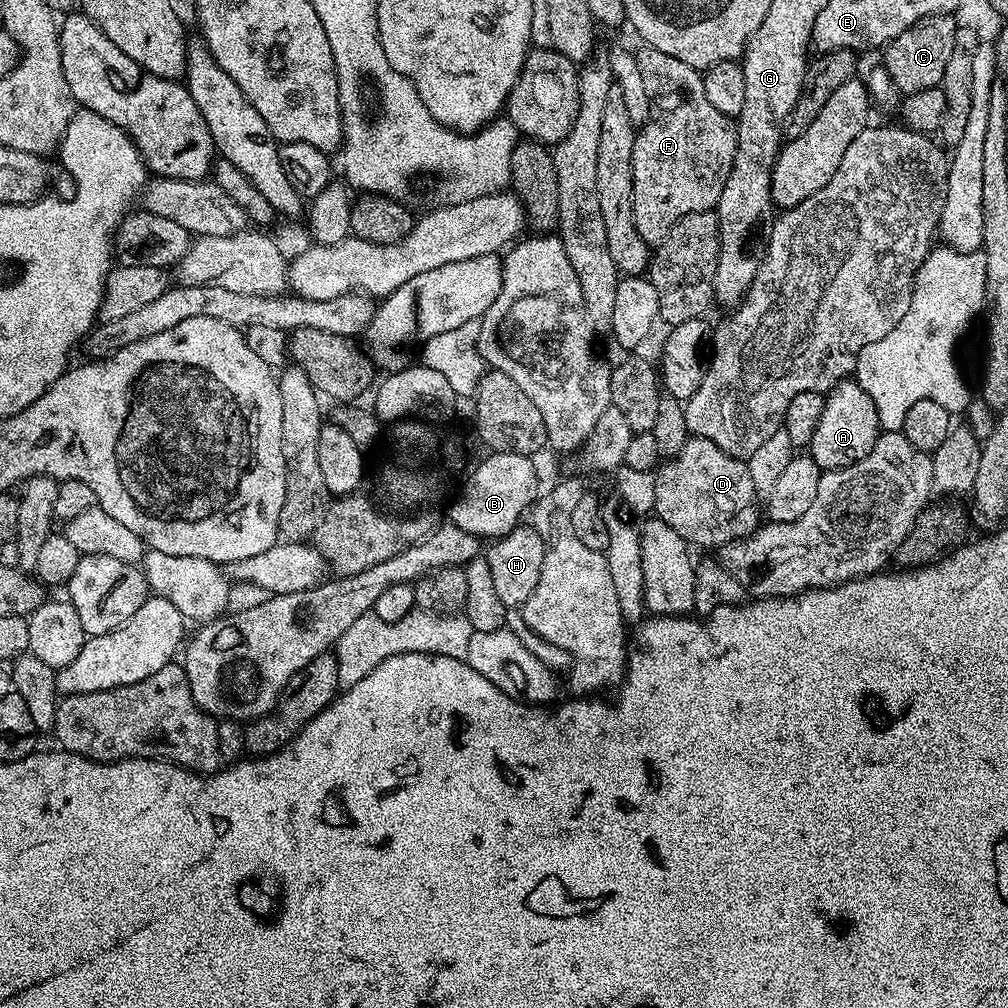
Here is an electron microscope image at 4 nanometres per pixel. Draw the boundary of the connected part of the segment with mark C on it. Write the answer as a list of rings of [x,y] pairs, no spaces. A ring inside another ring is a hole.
[[[955,15],[922,18],[910,26],[910,30],[902,30],[902,34],[898,34],[898,38],[894,38],[883,49],[882,66],[890,74],[897,93],[908,95],[939,88],[950,54],[954,51],[954,34],[958,27],[956,19]]]

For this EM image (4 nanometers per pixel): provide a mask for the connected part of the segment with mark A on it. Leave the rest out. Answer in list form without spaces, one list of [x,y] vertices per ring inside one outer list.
[[[849,378],[835,384],[824,397],[822,418],[818,421],[818,430],[808,443],[807,451],[822,470],[845,468],[870,454],[874,442],[879,438],[882,429],[878,422],[878,410],[866,390],[855,379]]]

